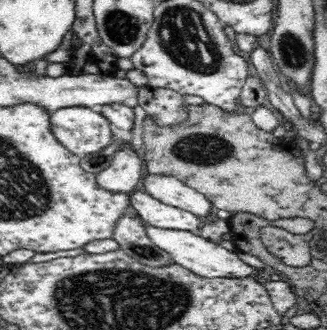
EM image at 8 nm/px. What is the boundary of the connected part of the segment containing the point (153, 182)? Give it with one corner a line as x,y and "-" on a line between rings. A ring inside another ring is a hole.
145,174
140,189
167,205
190,211
203,221
209,211
216,213
214,205
202,193
185,185
175,176

